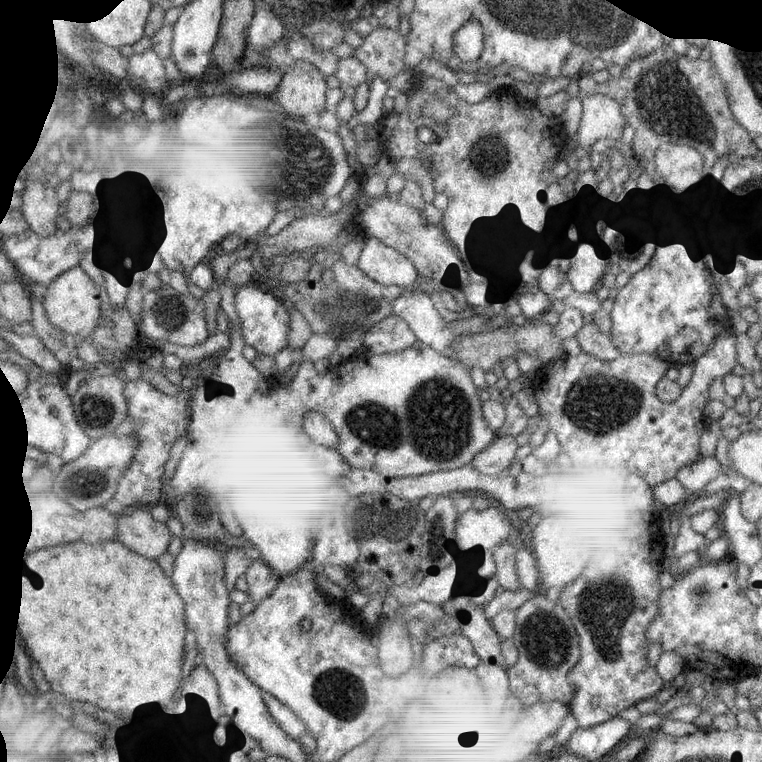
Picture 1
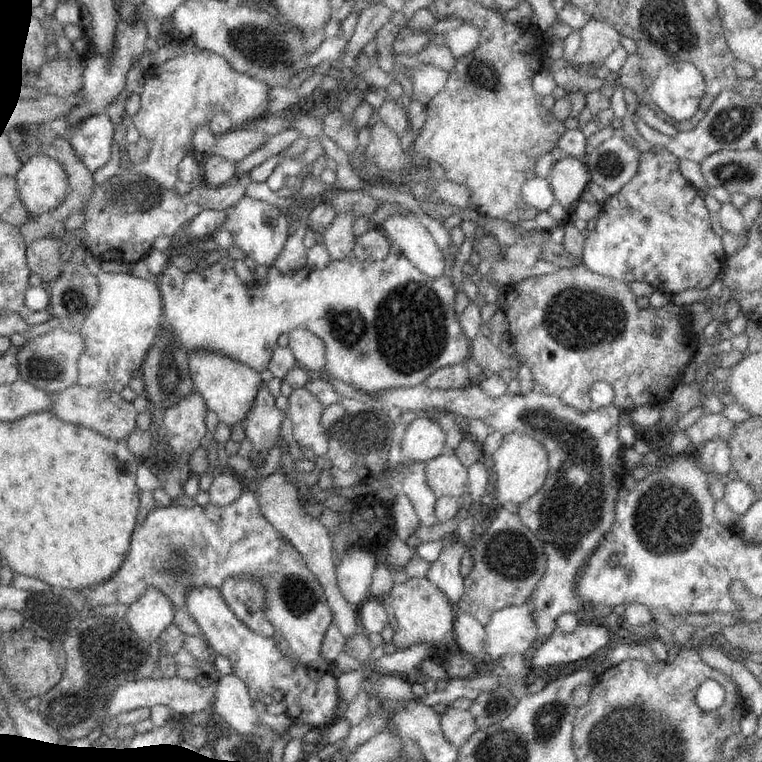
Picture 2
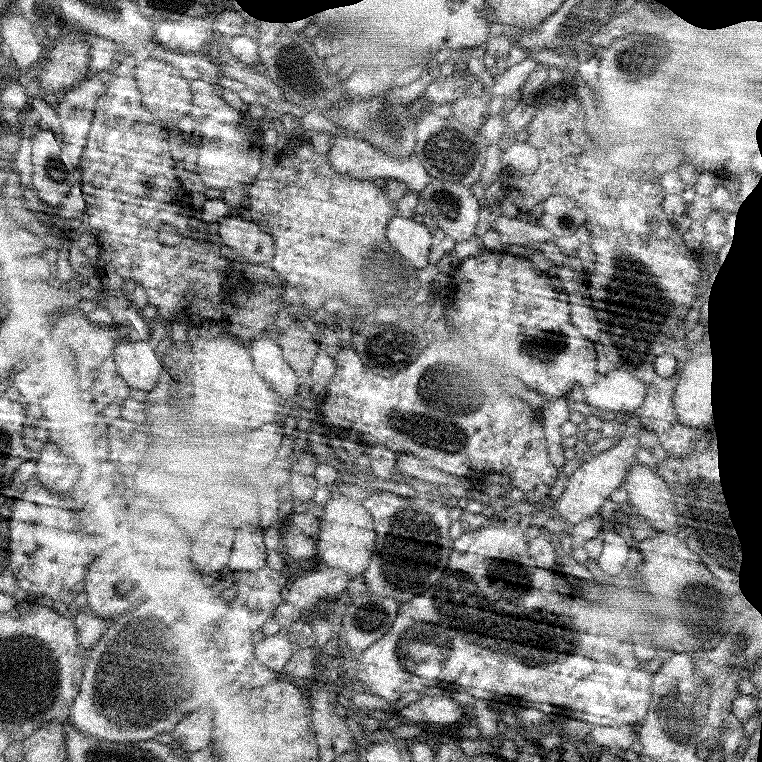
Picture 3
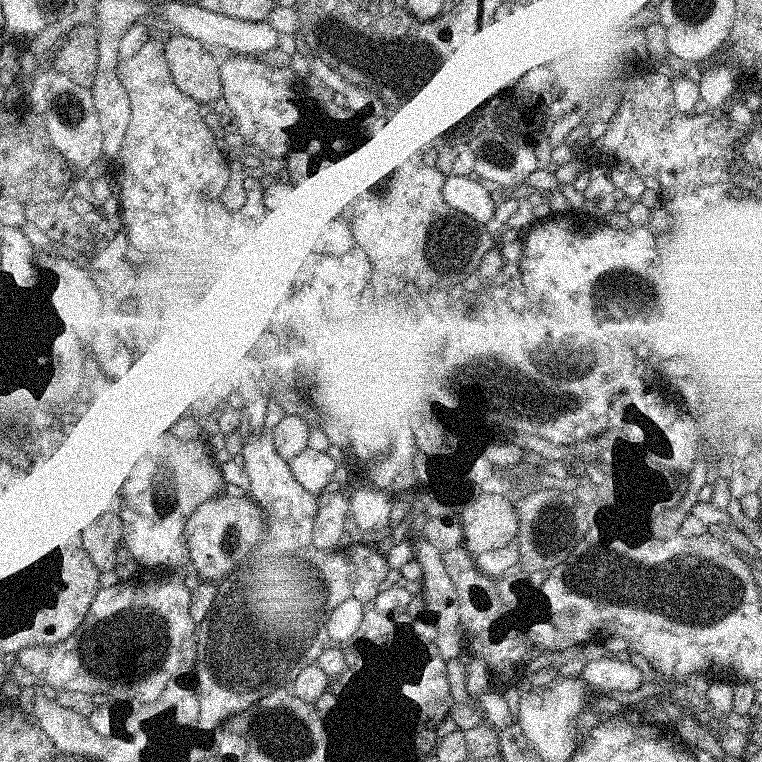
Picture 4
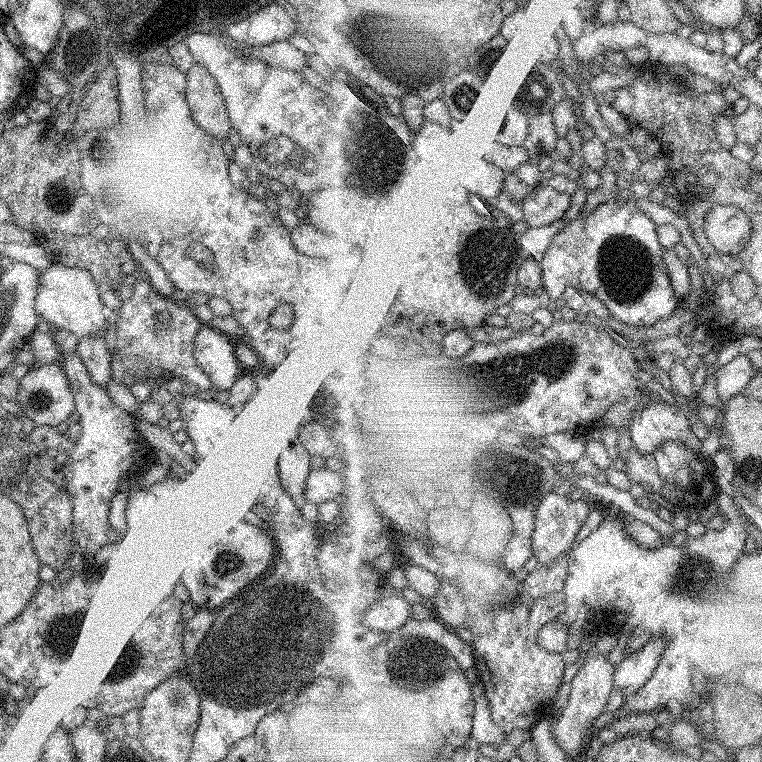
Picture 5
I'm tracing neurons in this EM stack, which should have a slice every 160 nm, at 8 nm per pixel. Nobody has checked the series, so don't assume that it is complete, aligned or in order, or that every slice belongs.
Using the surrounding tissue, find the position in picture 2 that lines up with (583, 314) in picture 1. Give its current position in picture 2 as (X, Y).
(567, 230)

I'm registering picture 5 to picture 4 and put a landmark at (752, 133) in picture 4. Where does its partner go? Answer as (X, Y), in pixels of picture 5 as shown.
(757, 102)

